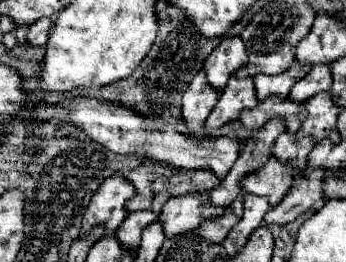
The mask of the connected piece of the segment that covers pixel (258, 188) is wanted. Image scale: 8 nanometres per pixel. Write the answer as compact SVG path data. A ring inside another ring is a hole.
M269 159L265 167L255 171L255 175L247 175L243 179L243 189L253 195L267 195L269 205L275 207L283 195L287 195L287 187L293 183L293 171L291 167L283 167L283 163L275 163L275 159Z

